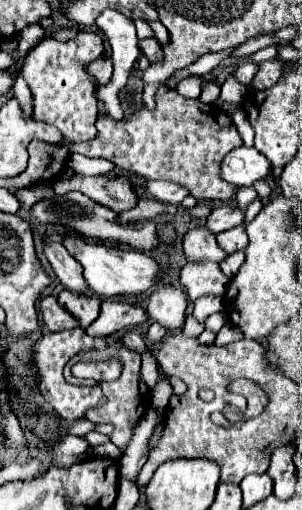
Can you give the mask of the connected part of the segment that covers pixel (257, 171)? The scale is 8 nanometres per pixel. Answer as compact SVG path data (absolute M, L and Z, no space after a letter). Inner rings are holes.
M234 148L222 160L222 178L238 186L250 186L256 180L262 180L270 170L270 160L256 148Z

